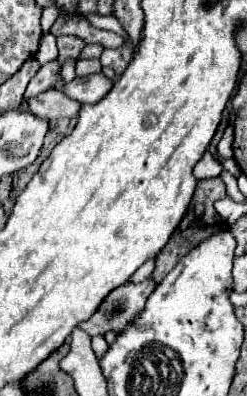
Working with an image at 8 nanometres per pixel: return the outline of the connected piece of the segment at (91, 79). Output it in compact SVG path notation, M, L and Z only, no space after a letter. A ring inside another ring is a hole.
M89 74L65 84L63 92L81 104L97 104L111 90L111 86L113 82L105 74Z

